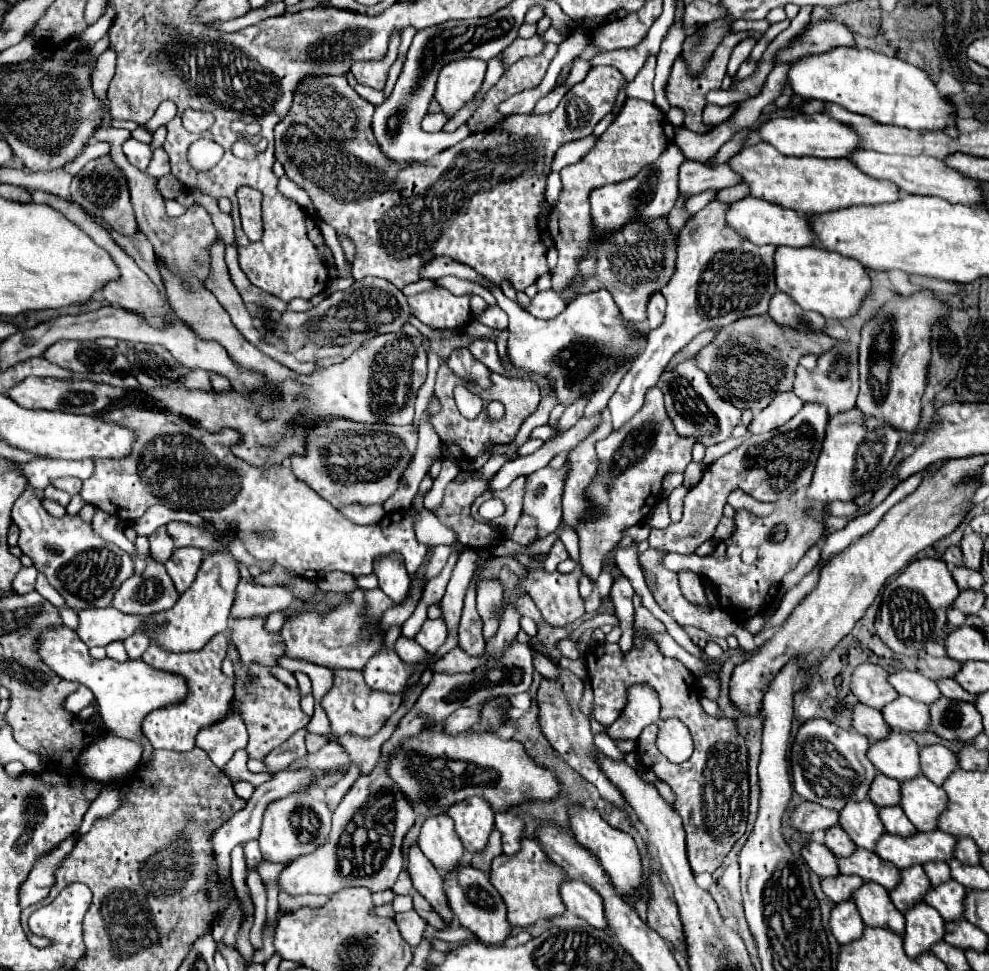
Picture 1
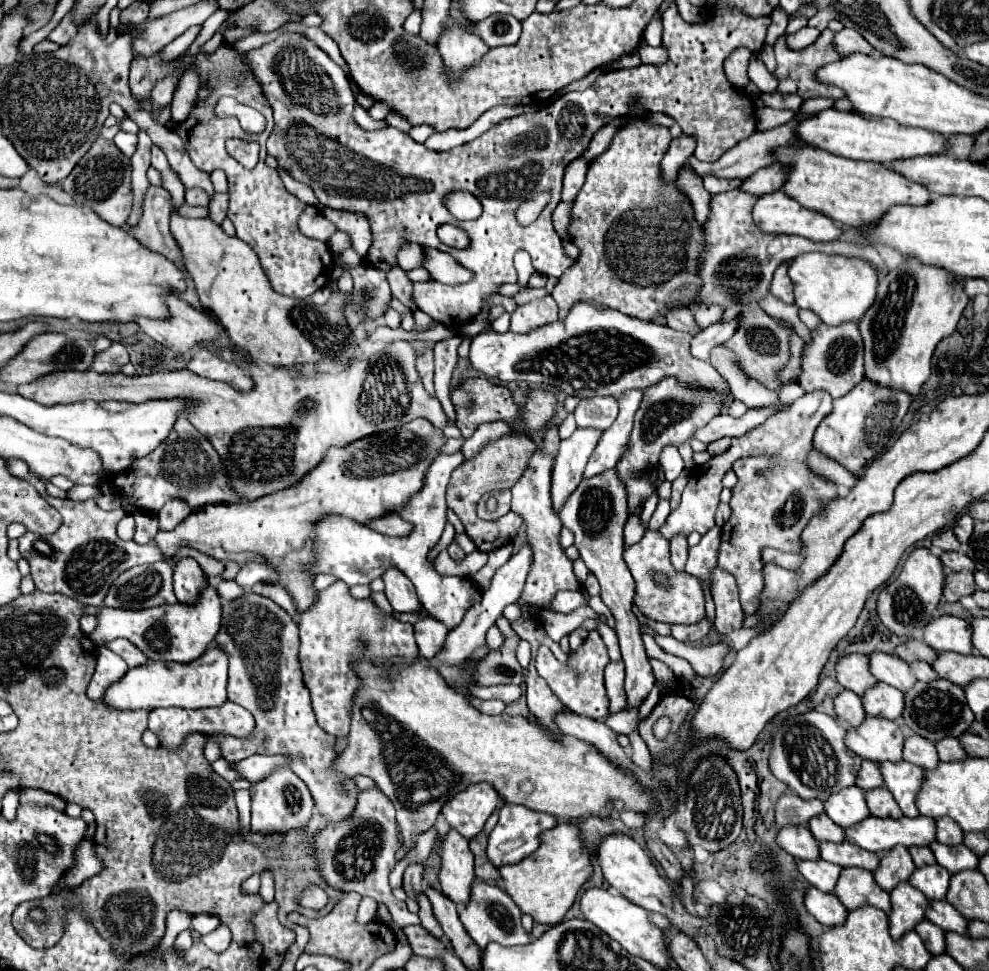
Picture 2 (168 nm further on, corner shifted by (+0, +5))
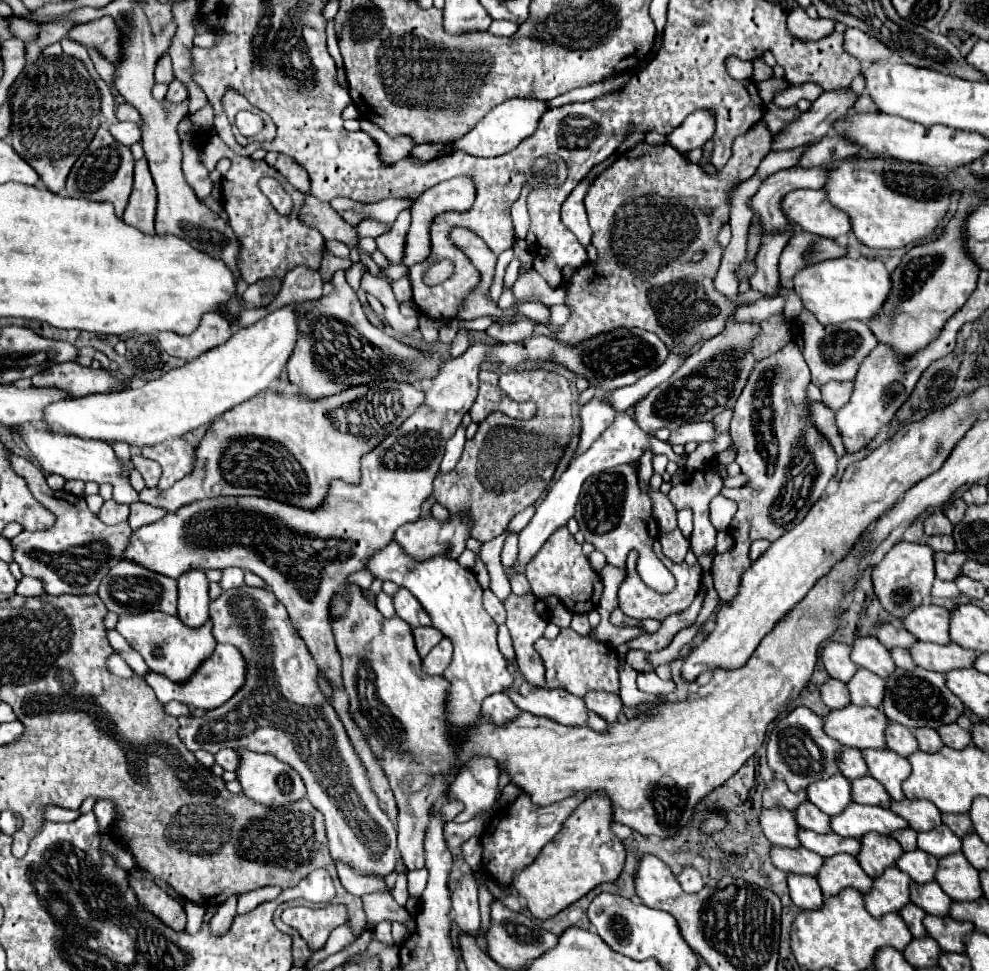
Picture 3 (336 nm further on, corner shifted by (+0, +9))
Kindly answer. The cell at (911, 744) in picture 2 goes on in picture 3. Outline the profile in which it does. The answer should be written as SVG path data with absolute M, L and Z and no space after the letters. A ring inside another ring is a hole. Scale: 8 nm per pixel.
M890 722L890 726L886 728L886 744L900 756L910 756L918 750L918 740L912 734L912 730L896 722Z

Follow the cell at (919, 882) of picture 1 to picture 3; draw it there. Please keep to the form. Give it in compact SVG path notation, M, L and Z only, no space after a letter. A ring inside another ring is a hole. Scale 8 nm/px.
M866 834L866 838L860 838L860 842L862 850L858 854L858 862L870 878L878 878L886 868L896 866L898 858L904 854L898 840L890 836Z

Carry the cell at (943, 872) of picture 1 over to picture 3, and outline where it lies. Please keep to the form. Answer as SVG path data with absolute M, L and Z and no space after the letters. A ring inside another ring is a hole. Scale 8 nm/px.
M912 828L910 830L900 830L898 834L892 834L892 836L900 842L904 852L912 852L912 850L918 848L918 844L916 844L916 832Z

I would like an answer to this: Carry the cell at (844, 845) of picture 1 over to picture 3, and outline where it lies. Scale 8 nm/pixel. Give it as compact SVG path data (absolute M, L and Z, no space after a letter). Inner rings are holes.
M804 802L802 806L798 806L796 810L796 822L800 824L800 828L806 830L814 830L818 834L828 834L830 830L830 818L818 810L812 802Z

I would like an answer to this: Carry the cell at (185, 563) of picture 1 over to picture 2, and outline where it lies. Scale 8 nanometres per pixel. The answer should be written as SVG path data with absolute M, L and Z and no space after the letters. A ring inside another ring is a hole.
M182 558L174 564L174 592L178 602L196 604L200 592L210 584L204 570L194 558Z

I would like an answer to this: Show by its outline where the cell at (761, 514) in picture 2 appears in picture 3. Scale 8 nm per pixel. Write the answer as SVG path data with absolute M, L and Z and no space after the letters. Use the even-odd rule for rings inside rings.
M790 342L782 350L772 354L770 358L756 362L756 366L736 402L734 418L730 422L730 436L732 436L732 440L736 440L736 446L738 446L736 462L740 464L742 474L748 478L748 482L740 488L722 490L722 494L726 498L736 500L736 504L738 504L738 512L728 526L728 532L734 538L734 548L724 554L716 554L714 564L712 564L714 566L714 586L724 604L734 600L734 596L738 594L738 588L740 588L742 574L752 566L752 560L748 556L750 544L758 538L766 538L770 542L778 540L786 532L784 526L800 524L804 520L804 516L808 514L808 510L812 508L812 504L824 494L830 478L836 474L836 454L834 454L832 446L816 432L816 428L806 418L806 402L808 402L806 386L808 384L810 384L808 364L804 362L800 348L794 342Z

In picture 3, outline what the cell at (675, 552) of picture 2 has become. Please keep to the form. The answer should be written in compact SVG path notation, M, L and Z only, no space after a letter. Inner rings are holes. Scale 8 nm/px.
M648 490L652 502L654 502L654 518L660 526L660 532L662 534L668 534L672 530L678 528L678 522L676 522L676 510L672 506L672 502L668 500L668 496L664 496L662 492L652 492Z

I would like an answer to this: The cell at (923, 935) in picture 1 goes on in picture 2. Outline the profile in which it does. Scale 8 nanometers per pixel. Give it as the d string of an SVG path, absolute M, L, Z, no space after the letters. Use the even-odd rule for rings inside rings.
M900 882L892 890L890 898L892 898L892 910L888 912L888 926L892 938L900 940L904 932L914 930L914 926L924 920L928 898L908 882Z

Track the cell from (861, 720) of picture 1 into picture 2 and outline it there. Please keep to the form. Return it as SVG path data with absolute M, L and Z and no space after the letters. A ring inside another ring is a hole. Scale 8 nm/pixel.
M844 690L834 698L834 710L836 710L836 716L848 726L858 726L866 718L860 696L856 696L850 690Z

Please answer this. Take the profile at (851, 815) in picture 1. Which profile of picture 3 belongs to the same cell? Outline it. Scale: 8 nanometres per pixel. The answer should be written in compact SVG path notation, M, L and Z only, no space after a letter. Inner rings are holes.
M836 774L828 780L818 780L814 786L808 786L806 792L808 800L828 816L838 816L846 810L848 804L852 804L850 780L842 778L842 774Z

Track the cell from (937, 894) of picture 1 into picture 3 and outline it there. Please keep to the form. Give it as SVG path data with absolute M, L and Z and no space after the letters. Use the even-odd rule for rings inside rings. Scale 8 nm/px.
M912 850L904 852L902 858L896 862L896 866L906 872L916 884L926 884L936 880L936 870L938 870L938 858L922 852L922 850Z

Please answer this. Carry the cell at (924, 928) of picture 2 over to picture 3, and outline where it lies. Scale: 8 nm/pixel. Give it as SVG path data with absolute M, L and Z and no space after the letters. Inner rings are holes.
M910 904L910 906L906 906L906 908L900 910L900 916L904 918L904 922L910 928L910 932L912 932L914 938L926 938L928 936L926 926L922 922L922 918L926 916L926 912L922 908L918 908L916 904Z

